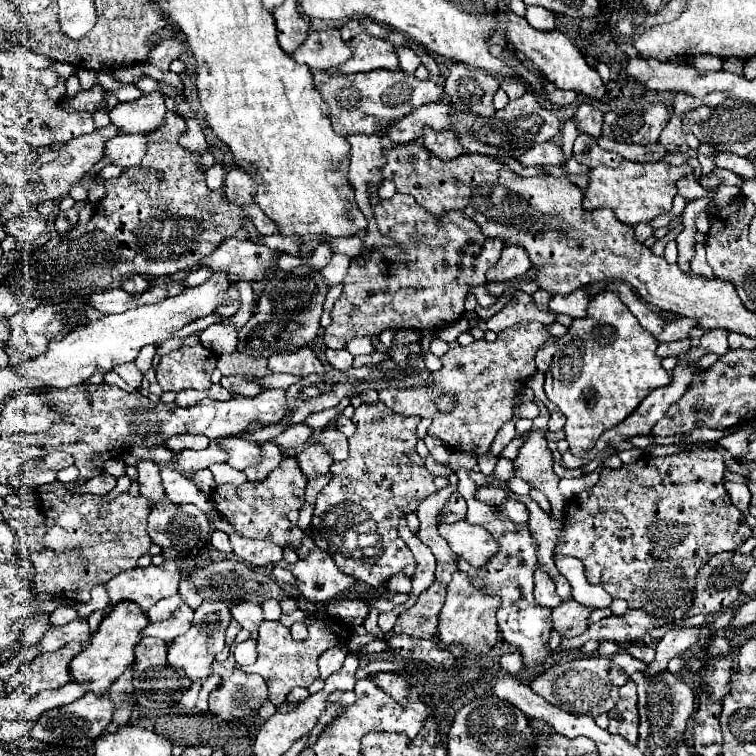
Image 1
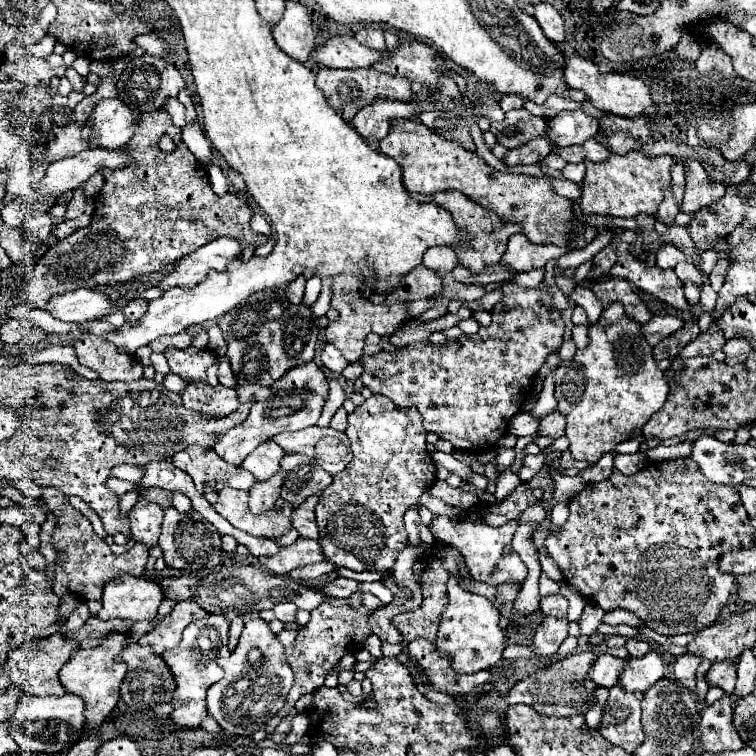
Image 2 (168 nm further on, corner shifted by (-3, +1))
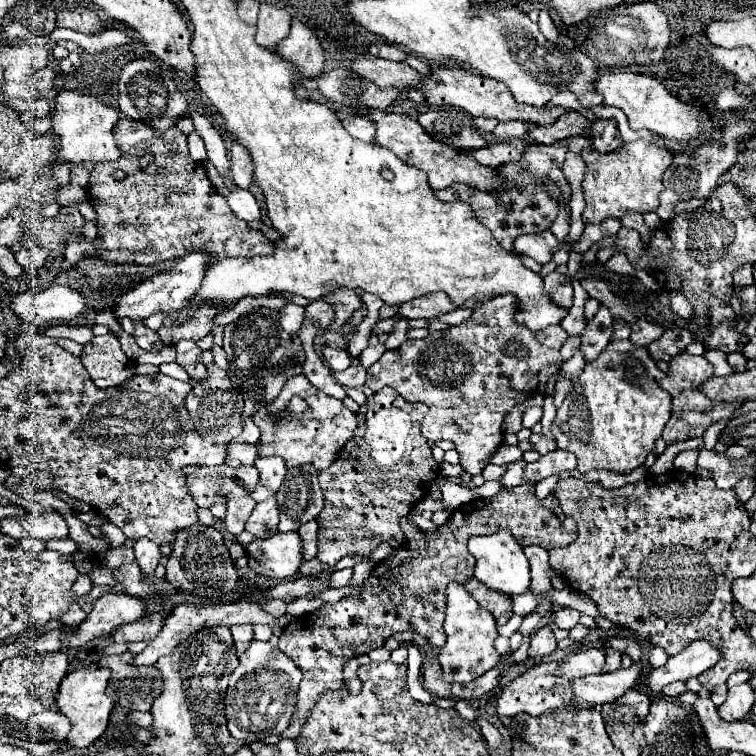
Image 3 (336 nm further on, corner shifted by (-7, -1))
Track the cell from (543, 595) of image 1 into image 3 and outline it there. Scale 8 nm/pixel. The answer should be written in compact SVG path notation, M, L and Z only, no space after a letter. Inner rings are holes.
M560 608L560 610L556 610L556 612L552 614L554 624L556 624L558 628L566 628L566 630L574 628L574 626L578 624L578 618L580 618L580 614L578 614L576 610L572 610L572 608Z

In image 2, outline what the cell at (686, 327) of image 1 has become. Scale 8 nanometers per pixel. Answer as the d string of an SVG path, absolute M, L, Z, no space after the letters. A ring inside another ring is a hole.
M652 316L650 322L642 326L642 334L650 346L656 346L662 338L668 334L674 334L676 330L682 328L682 320L676 316Z

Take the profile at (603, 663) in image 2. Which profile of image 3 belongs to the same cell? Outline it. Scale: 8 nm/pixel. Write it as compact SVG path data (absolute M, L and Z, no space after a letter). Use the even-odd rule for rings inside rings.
M584 650L584 652L574 652L564 658L564 668L560 668L560 676L568 676L570 680L582 678L582 676L596 676L602 674L606 662L606 652L604 650Z

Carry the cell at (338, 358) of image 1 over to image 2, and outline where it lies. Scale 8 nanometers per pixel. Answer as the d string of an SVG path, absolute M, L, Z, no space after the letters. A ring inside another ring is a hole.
M326 344L324 350L322 350L322 364L324 364L328 370L332 370L334 374L340 374L340 372L348 366L348 360L342 356L342 352L340 352L336 346Z

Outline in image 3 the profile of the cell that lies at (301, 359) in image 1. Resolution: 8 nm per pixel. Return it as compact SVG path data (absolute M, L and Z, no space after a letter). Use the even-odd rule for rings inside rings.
M304 374L292 376L288 384L284 384L278 398L274 398L266 407L260 409L252 418L256 426L260 428L260 456L280 456L286 460L286 466L302 466L302 464L314 464L318 470L328 468L336 460L336 452L352 438L358 416L344 406L342 400L336 400L332 396L326 396L318 388L314 388ZM292 396L300 396L308 402L310 412L302 414L300 418L294 418L284 409Z

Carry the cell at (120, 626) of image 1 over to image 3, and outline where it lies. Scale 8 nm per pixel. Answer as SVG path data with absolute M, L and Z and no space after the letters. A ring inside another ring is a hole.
M98 664L72 670L64 676L64 680L60 684L56 706L72 722L72 730L68 734L68 744L72 744L72 746L90 746L96 738L100 738L104 734L104 730L108 726L110 712L114 708L114 698L106 696L108 680L110 680L110 670L102 668Z

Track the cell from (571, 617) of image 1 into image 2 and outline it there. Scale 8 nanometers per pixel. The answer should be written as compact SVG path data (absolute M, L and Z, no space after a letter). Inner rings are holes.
M546 616L536 628L532 648L538 656L552 656L556 654L558 646L564 642L566 636L568 636L568 620Z

